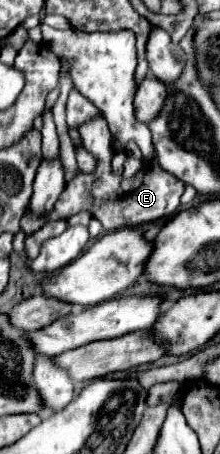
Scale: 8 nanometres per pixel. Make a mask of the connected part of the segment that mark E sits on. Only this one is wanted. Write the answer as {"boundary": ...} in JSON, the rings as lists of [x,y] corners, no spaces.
{"boundary":[[[104,117],[90,119],[78,131],[82,135],[82,141],[88,153],[96,157],[96,169],[92,173],[78,171],[76,177],[72,177],[66,183],[62,195],[58,197],[58,203],[54,203],[54,211],[50,211],[46,219],[34,219],[34,213],[26,209],[24,217],[20,219],[20,229],[26,235],[36,233],[48,221],[68,219],[76,215],[78,211],[88,211],[92,217],[96,217],[102,223],[104,231],[116,231],[122,227],[136,227],[148,221],[156,221],[160,217],[168,217],[178,209],[180,197],[184,193],[184,183],[176,179],[174,175],[170,175],[168,171],[164,171],[160,163],[156,161],[156,157],[152,157],[150,161],[144,161],[138,175],[126,179],[122,175],[112,173],[112,157],[116,151],[112,147],[112,135],[110,135],[106,119]]]}

